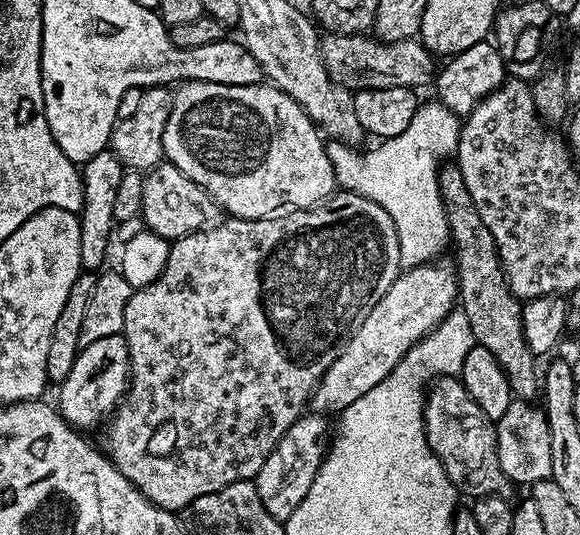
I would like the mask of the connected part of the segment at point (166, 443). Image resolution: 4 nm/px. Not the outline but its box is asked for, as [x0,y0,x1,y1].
[99,192,402,512]

